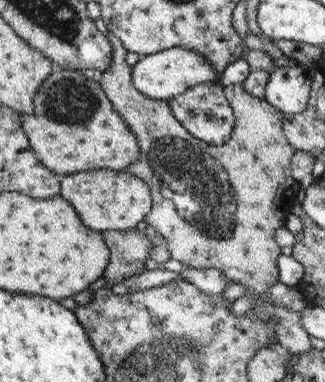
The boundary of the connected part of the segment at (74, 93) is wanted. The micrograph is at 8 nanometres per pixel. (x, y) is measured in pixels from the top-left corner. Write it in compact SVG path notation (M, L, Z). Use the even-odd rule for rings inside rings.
M53 69L34 91L32 97L33 111L20 114L20 124L24 129L29 147L41 162L41 165L53 174L67 175L87 169L125 170L138 157L135 136L125 127L111 102L104 96L97 82L89 81L78 70Z

